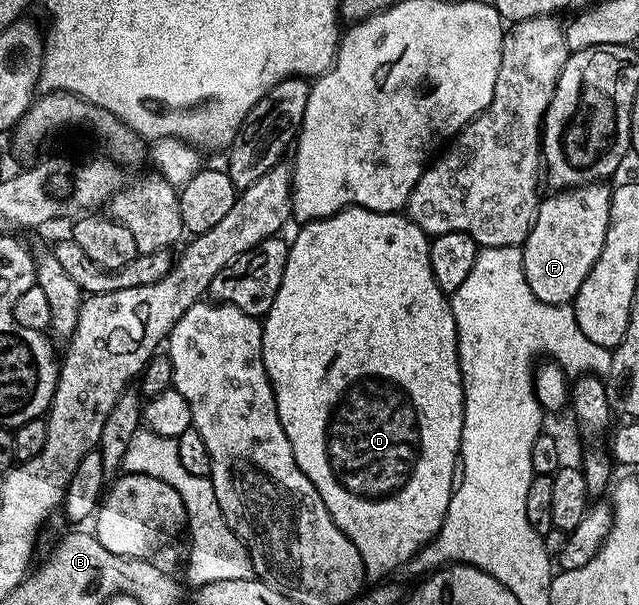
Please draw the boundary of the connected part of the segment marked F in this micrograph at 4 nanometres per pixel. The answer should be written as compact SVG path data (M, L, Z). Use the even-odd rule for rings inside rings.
M595 183L554 191L551 197L541 198L534 225L520 246L526 282L540 303L570 305L580 291L580 283L588 279L588 271L604 251L611 192L609 184Z

